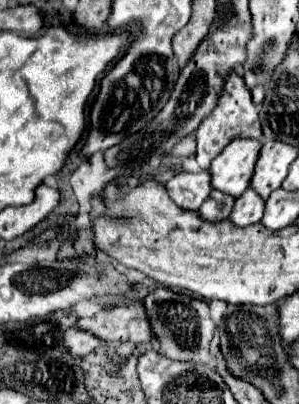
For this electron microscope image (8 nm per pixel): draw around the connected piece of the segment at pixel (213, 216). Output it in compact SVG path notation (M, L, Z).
M211 191L211 195L203 201L199 213L203 215L203 219L207 221L219 221L219 219L227 219L231 215L233 209L233 201L235 197L221 193L221 191Z

